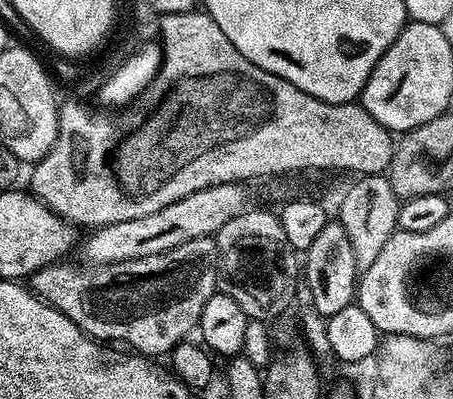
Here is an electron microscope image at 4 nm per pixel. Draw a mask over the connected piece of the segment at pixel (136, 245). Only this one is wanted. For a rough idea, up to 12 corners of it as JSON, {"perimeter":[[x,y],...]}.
{"perimeter":[[244,183],[199,190],[80,245],[90,265],[212,237],[245,211]]}

